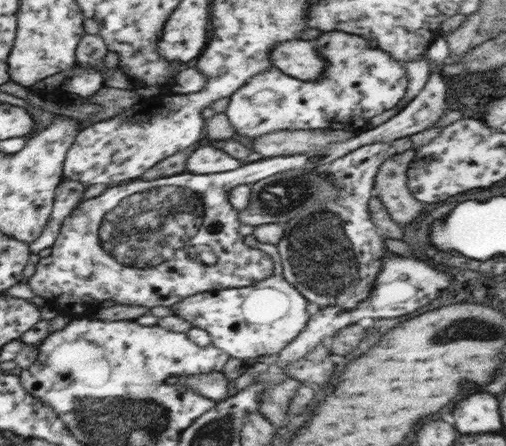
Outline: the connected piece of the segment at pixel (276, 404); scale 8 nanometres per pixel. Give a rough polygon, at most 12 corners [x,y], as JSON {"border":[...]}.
{"border":[[292,377],[265,388],[259,412],[277,428],[285,428],[289,402],[299,388]]}

